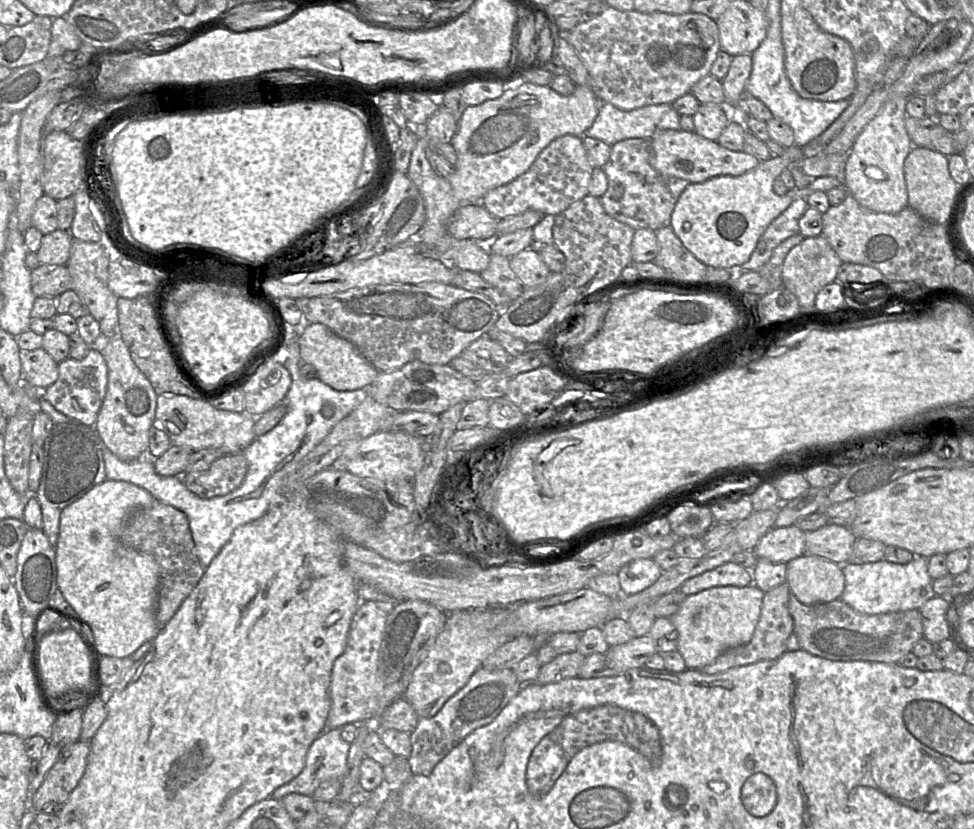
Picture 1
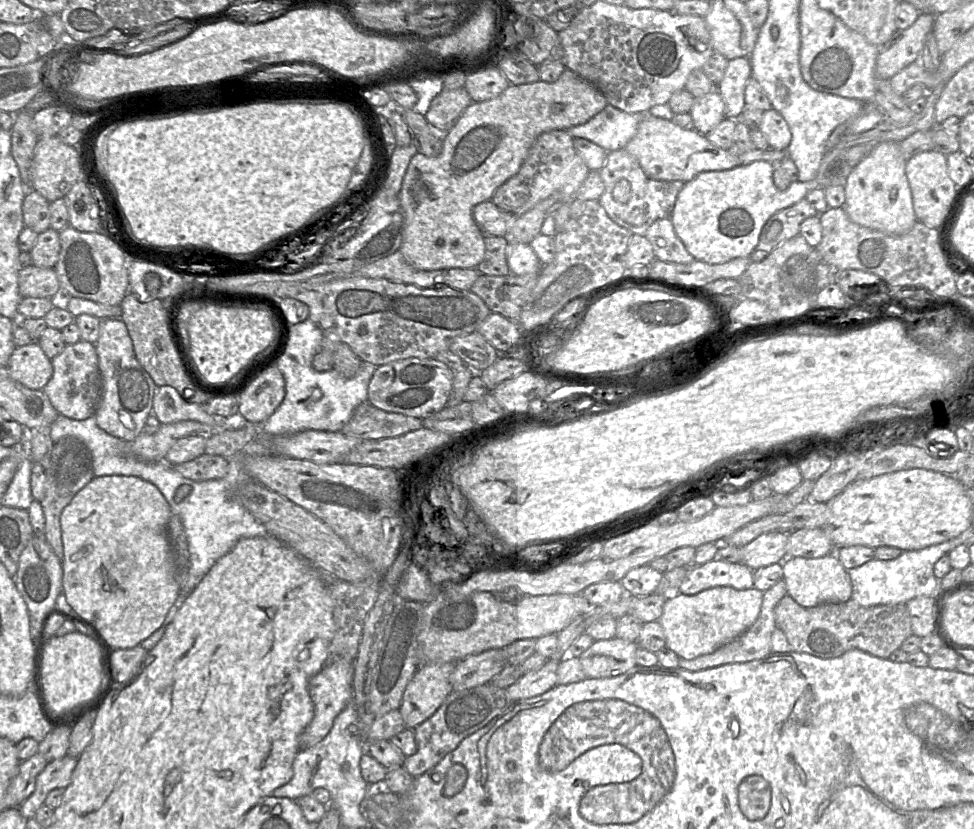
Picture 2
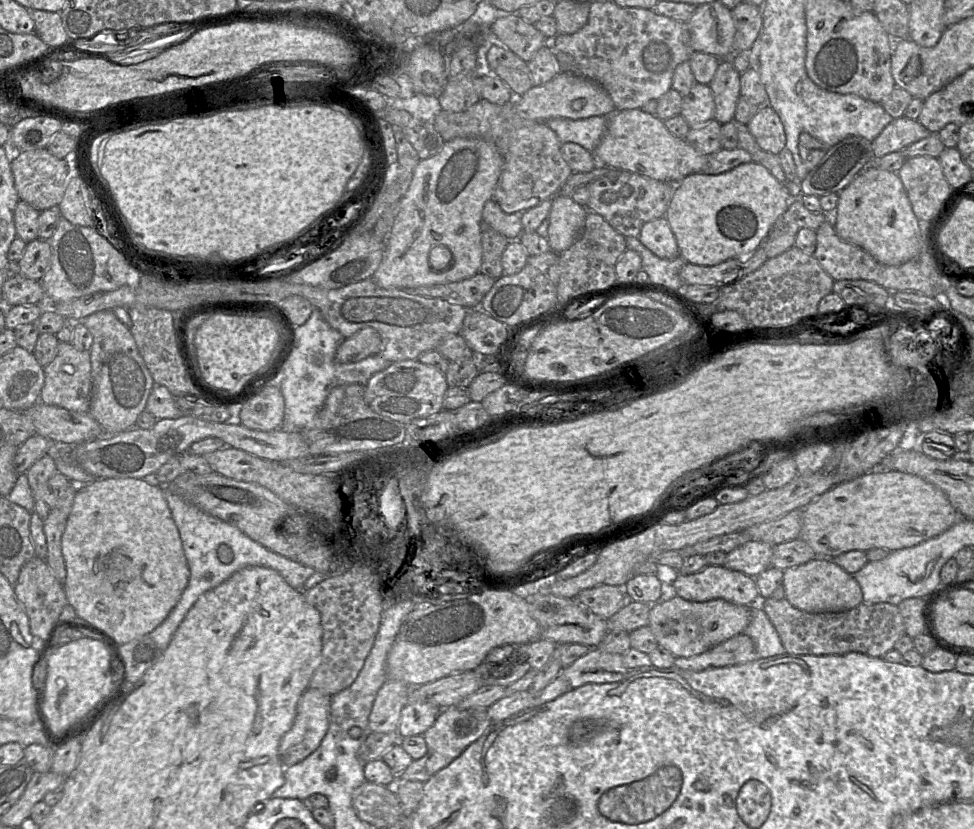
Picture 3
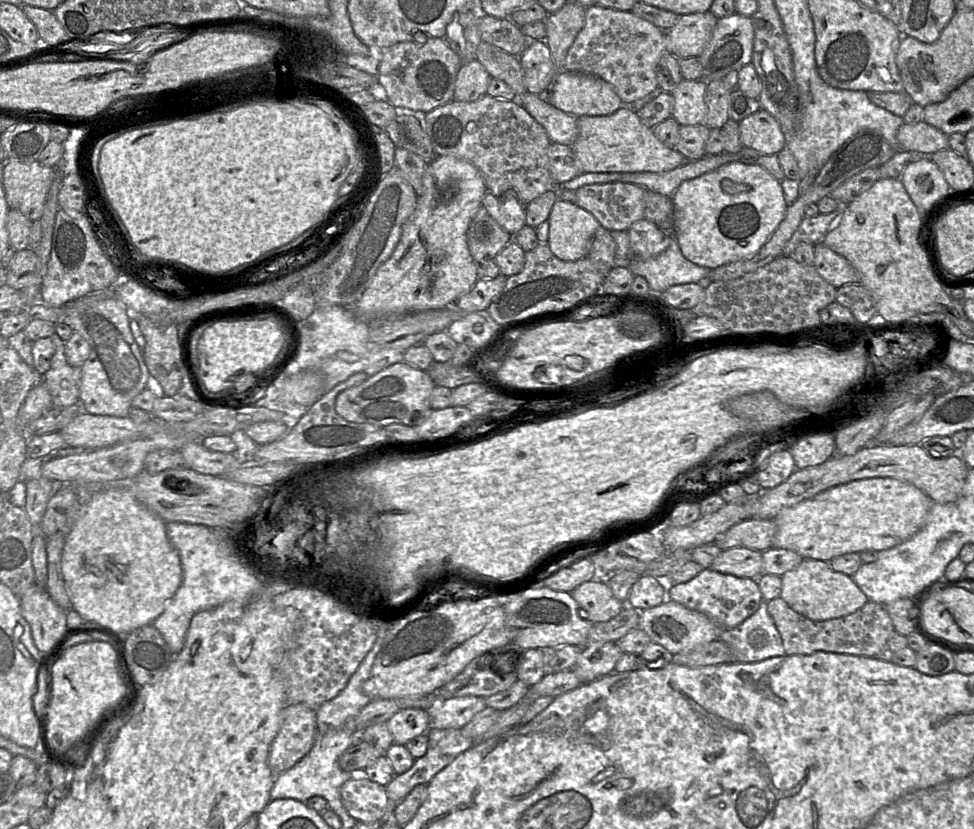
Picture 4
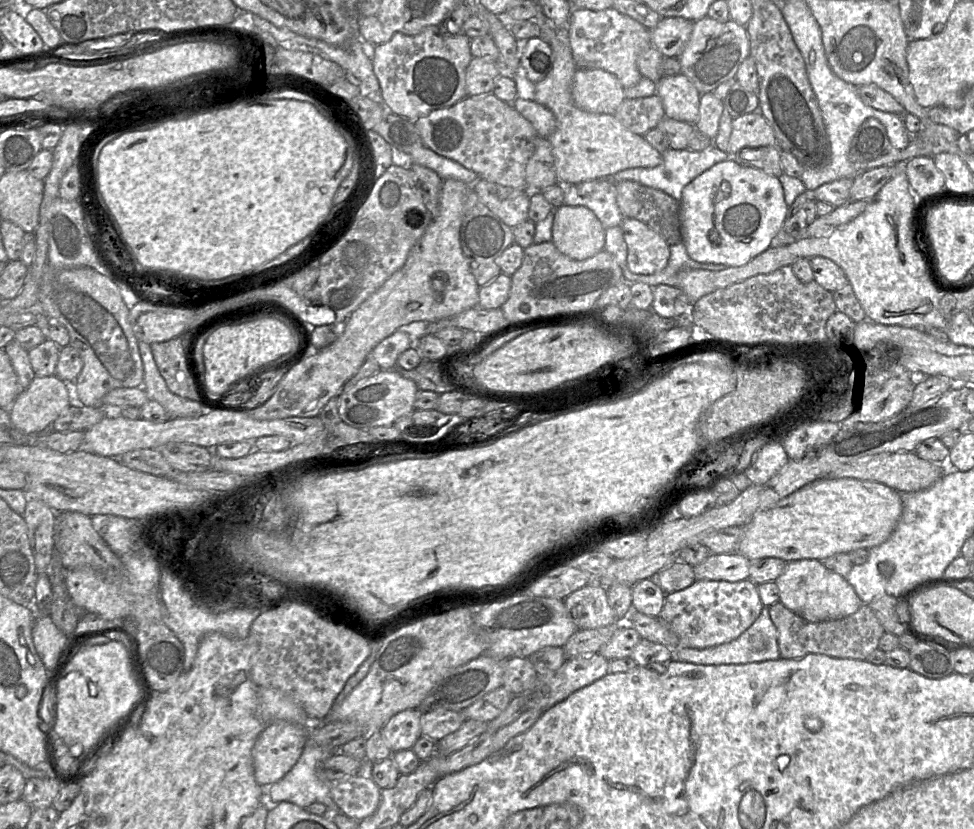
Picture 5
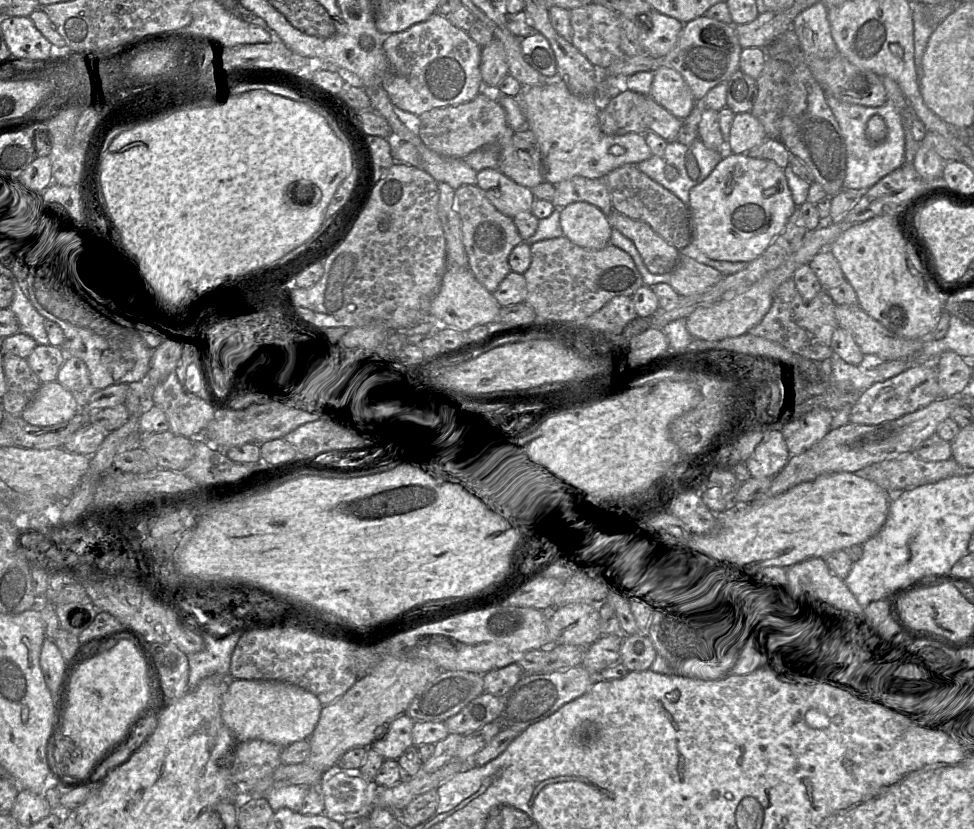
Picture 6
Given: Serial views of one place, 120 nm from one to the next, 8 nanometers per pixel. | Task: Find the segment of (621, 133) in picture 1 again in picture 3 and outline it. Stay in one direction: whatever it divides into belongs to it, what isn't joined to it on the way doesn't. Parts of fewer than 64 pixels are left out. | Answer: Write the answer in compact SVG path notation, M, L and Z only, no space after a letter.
M593 116L586 119L552 118L545 123L563 144L572 142L593 151L606 132L608 116Z

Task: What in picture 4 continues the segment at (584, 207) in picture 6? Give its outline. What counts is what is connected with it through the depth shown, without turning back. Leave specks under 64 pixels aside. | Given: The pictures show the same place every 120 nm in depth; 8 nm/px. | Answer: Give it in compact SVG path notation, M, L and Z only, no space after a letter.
M556 200L548 218L547 245L552 253L565 261L585 258L600 226L598 220L575 203Z

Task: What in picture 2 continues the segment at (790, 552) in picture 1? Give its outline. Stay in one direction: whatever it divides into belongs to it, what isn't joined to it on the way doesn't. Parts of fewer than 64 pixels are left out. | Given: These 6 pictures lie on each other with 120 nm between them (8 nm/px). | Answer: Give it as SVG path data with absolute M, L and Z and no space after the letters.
M768 532L761 534L743 547L744 563L752 570L775 563L782 563L787 557L789 534Z

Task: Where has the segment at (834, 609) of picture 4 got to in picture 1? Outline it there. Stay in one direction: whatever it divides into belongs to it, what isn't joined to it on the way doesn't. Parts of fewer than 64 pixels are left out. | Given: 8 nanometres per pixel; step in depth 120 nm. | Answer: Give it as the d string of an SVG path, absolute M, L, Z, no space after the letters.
M805 553L786 564L790 592L806 605L840 599L845 588L842 565Z

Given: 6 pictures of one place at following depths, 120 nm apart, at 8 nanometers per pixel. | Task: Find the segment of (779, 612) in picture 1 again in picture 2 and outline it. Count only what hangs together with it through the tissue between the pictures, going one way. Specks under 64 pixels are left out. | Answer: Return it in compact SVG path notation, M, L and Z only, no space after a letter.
M784 579L764 592L760 614L754 624L733 641L719 647L714 652L699 656L695 659L679 658L678 667L689 671L700 671L714 668L729 663L749 662L766 657L772 652L771 637L777 628L774 609L778 602L787 594L787 586Z

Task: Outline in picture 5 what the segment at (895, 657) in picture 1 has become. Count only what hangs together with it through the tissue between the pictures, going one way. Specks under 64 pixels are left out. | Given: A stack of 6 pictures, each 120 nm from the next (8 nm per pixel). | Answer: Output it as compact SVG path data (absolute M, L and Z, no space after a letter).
M781 602L769 607L769 615L777 629L777 643L780 658L799 659L807 654L823 654L834 658L865 660L878 648L879 640L886 632L869 604L854 613L838 620L811 623L796 615Z

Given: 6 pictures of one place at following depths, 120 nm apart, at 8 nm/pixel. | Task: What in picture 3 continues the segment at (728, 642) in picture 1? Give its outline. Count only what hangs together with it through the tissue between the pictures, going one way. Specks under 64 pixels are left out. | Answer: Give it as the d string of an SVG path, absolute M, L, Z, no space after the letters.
M675 596L666 602L651 605L648 627L659 646L668 650L674 657L690 658L742 634L750 622L751 607L736 605L722 599L691 602Z

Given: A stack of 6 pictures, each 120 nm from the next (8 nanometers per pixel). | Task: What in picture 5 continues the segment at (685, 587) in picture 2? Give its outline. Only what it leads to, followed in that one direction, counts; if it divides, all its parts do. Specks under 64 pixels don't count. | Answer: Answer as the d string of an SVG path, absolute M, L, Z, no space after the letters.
M752 580L739 582L695 581L689 587L665 595L660 618L678 637L678 648L704 649L738 638L759 617L762 604Z

